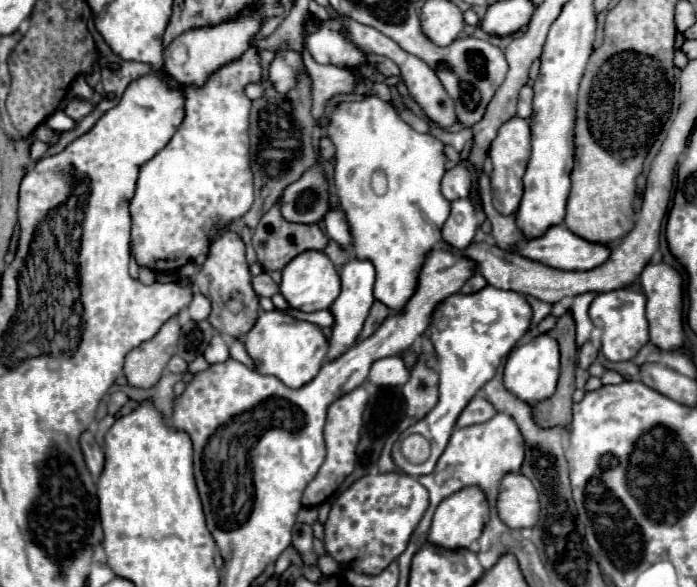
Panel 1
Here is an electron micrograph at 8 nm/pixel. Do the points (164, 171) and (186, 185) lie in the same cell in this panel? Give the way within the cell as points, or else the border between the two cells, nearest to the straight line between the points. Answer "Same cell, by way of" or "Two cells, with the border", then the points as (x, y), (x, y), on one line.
Same cell, by way of (175, 178)

